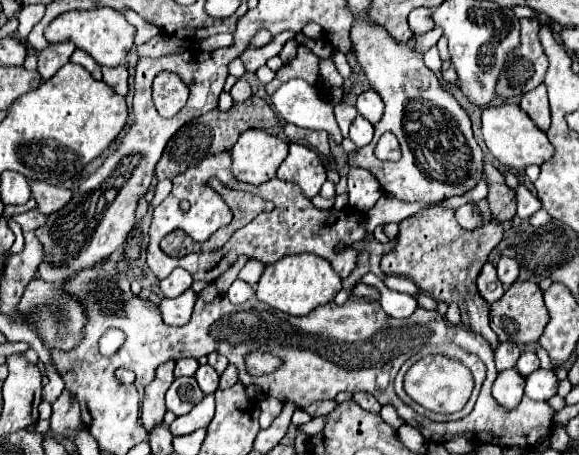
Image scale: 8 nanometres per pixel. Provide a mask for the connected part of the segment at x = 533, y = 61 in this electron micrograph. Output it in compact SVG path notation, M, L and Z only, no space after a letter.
M521 18L521 42L507 54L505 70L497 78L495 96L511 100L527 94L543 82L547 72L547 56L539 44L539 22L535 18Z

